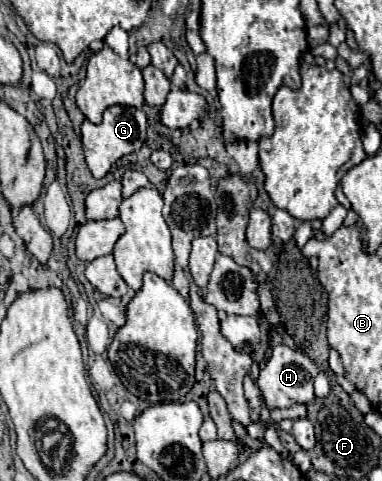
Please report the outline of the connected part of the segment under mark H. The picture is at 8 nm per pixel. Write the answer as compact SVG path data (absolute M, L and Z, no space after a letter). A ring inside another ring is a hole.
M285 344L273 346L269 362L261 368L259 388L263 392L267 408L289 408L293 404L307 404L313 400L313 378L317 376L315 362L305 356L297 348L289 348Z

